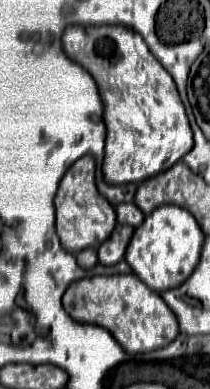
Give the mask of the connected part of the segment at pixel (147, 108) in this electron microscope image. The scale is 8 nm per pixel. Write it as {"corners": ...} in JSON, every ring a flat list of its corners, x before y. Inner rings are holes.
{"corners":[[67,26,63,32,63,50,71,60,89,70,105,104,103,118,107,126,107,140,103,176,107,184,143,182,151,176,157,176,159,172,169,170,193,148,193,132,175,80,149,52,145,40,135,30,127,26]]}

